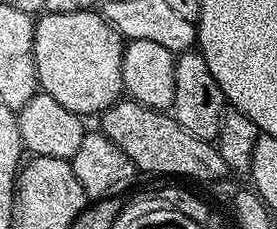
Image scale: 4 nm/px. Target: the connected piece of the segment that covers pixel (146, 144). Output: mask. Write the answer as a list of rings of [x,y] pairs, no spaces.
[[[121,100],[99,115],[98,122],[104,135],[114,140],[114,144],[118,144],[118,148],[122,148],[126,156],[130,156],[137,171],[144,173],[145,170],[148,174],[177,174],[180,177],[177,179],[197,178],[200,182],[216,182],[219,178],[229,177],[229,168],[215,145],[186,132],[186,128],[182,128],[182,124],[178,124],[171,113],[151,110],[141,102]]]

